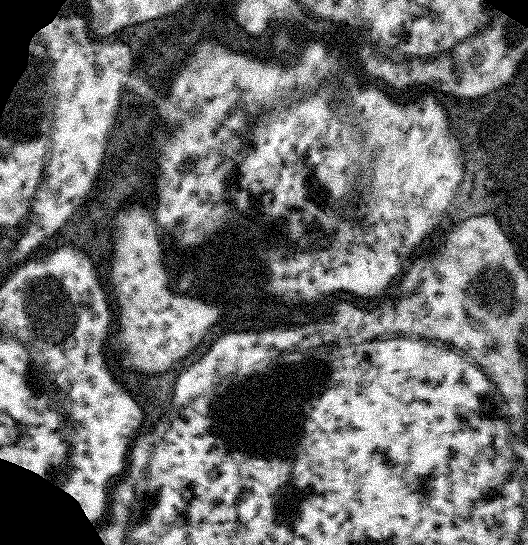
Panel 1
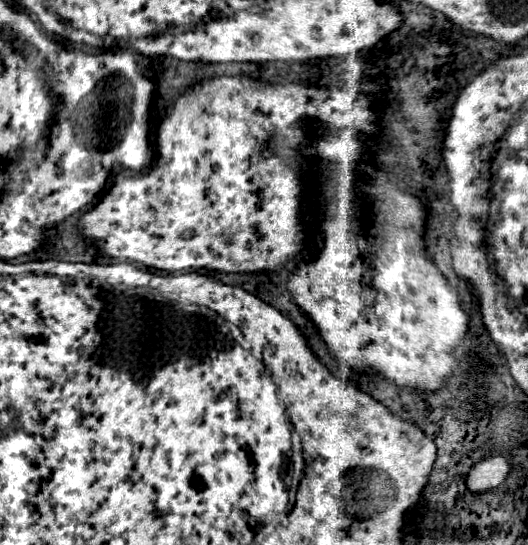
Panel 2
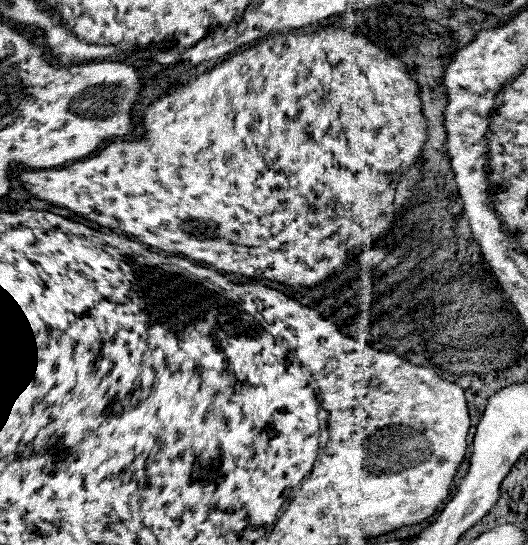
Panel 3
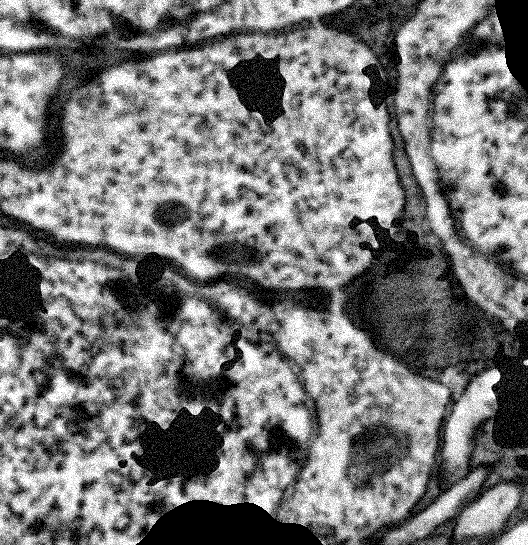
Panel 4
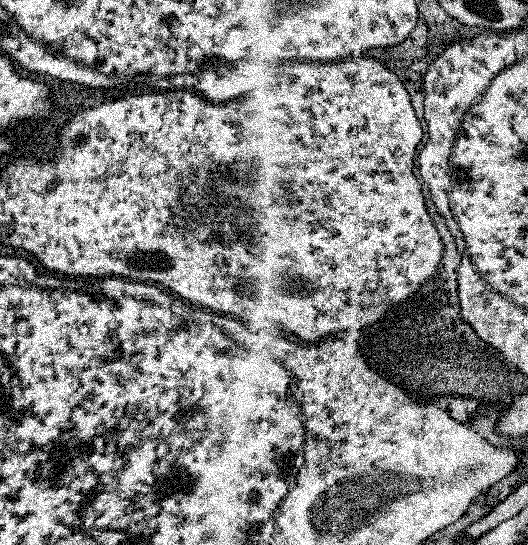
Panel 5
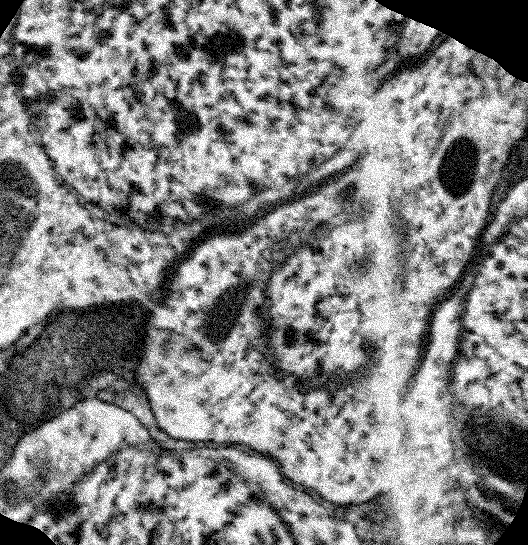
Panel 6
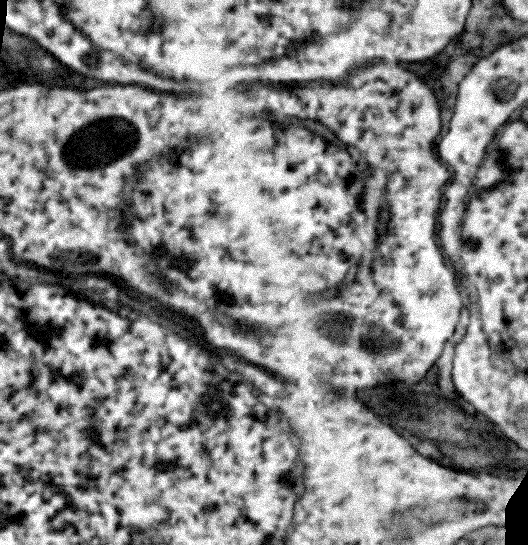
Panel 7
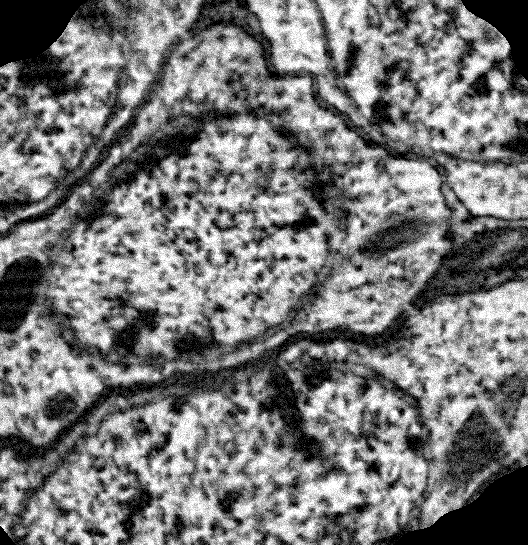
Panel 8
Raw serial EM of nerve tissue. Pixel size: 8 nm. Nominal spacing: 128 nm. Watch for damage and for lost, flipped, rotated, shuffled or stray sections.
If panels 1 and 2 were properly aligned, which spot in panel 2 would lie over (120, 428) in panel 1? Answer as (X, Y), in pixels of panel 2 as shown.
(51, 246)

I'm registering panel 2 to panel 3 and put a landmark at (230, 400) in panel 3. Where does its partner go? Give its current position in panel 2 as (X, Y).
(206, 420)

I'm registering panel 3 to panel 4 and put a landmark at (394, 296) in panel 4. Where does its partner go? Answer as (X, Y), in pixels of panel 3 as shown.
(423, 310)

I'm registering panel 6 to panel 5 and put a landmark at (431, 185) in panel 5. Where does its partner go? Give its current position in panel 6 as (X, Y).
(243, 463)

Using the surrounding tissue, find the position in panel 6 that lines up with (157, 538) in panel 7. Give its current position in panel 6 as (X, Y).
(95, 61)

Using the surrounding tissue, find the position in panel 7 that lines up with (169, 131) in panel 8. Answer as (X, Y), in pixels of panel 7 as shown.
(319, 112)

